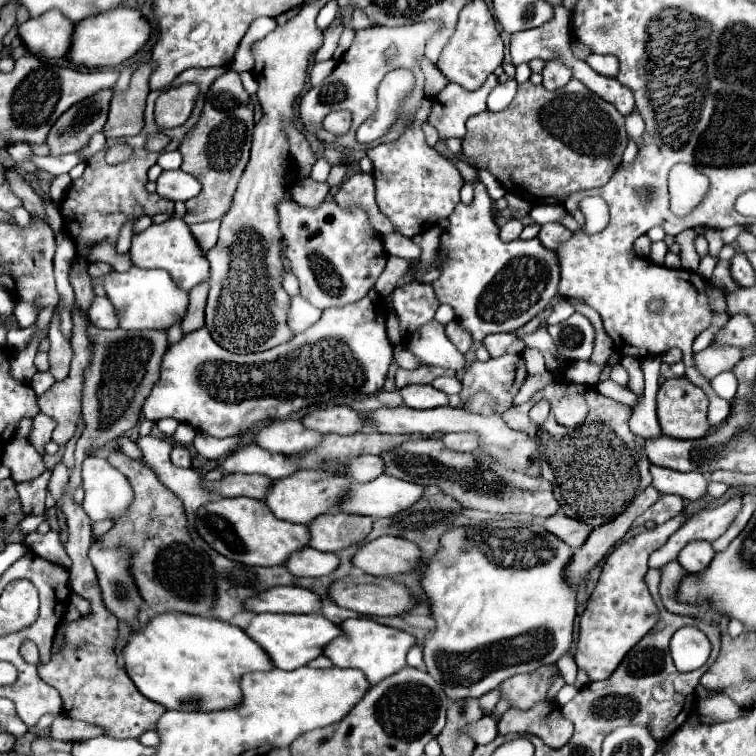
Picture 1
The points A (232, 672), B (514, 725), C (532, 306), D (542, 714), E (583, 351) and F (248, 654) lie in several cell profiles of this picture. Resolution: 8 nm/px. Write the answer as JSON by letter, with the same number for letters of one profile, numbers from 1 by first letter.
{"A":1,"B":2,"C":3,"D":2,"E":4,"F":1}

